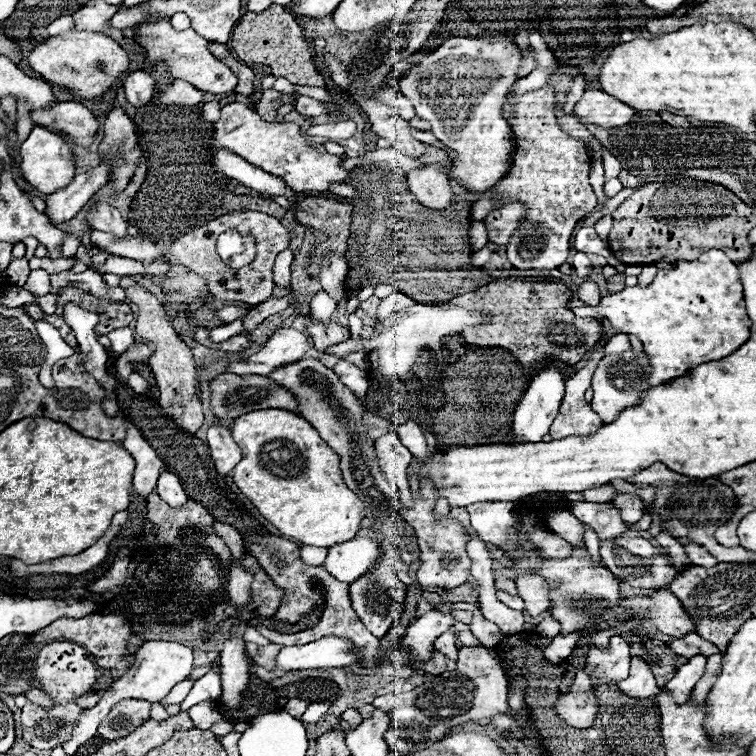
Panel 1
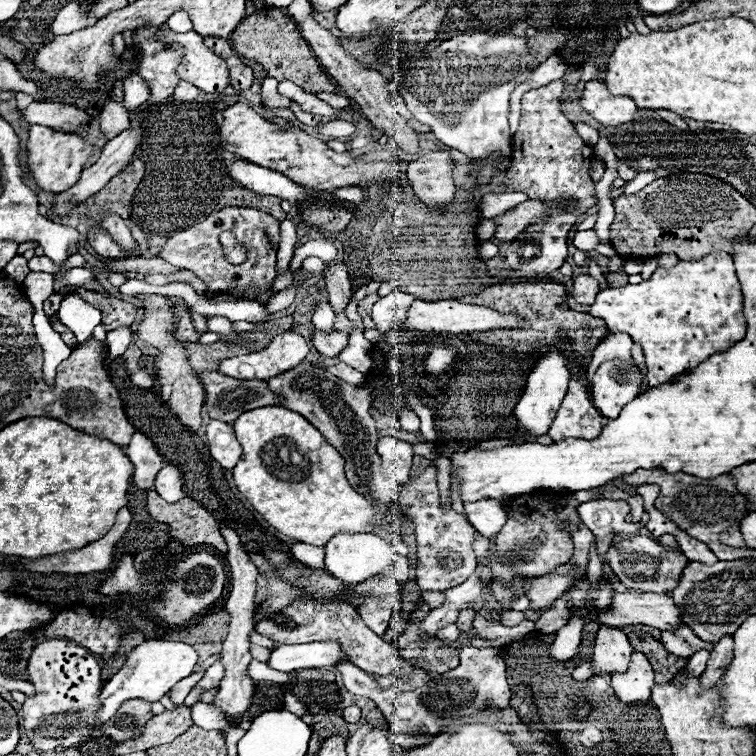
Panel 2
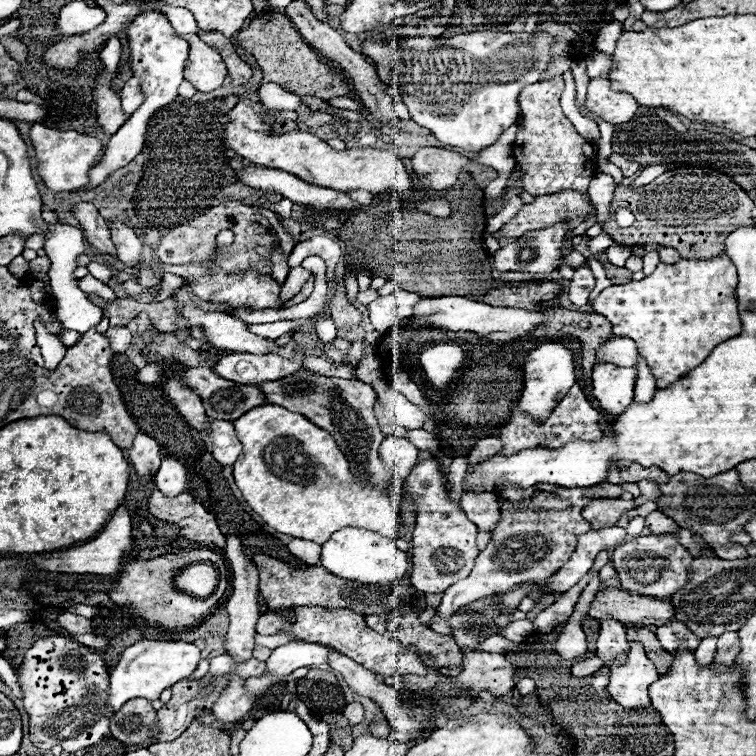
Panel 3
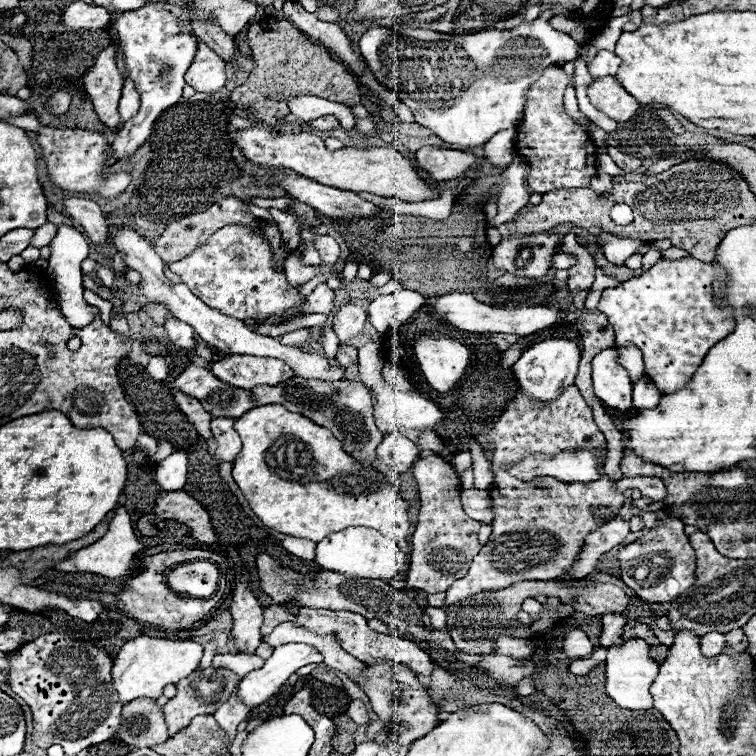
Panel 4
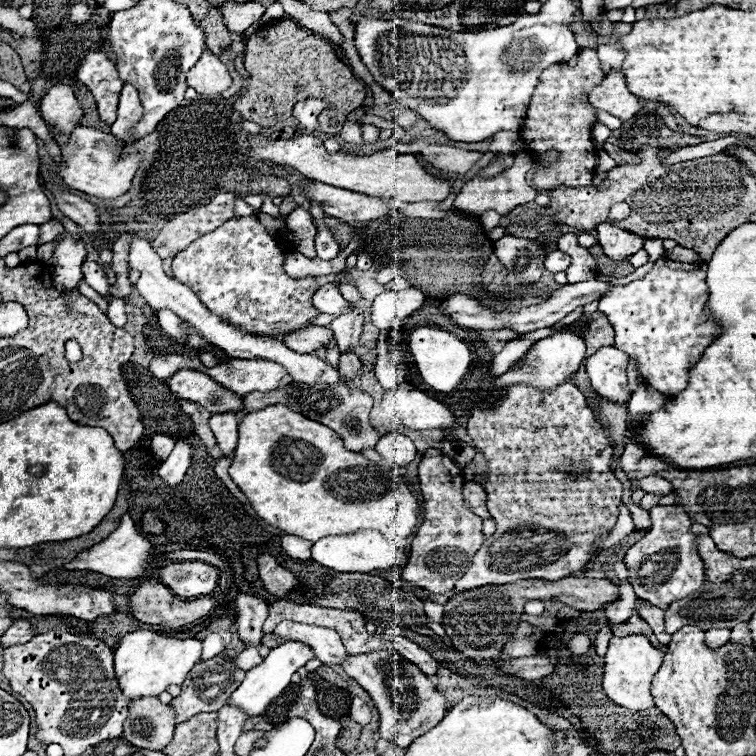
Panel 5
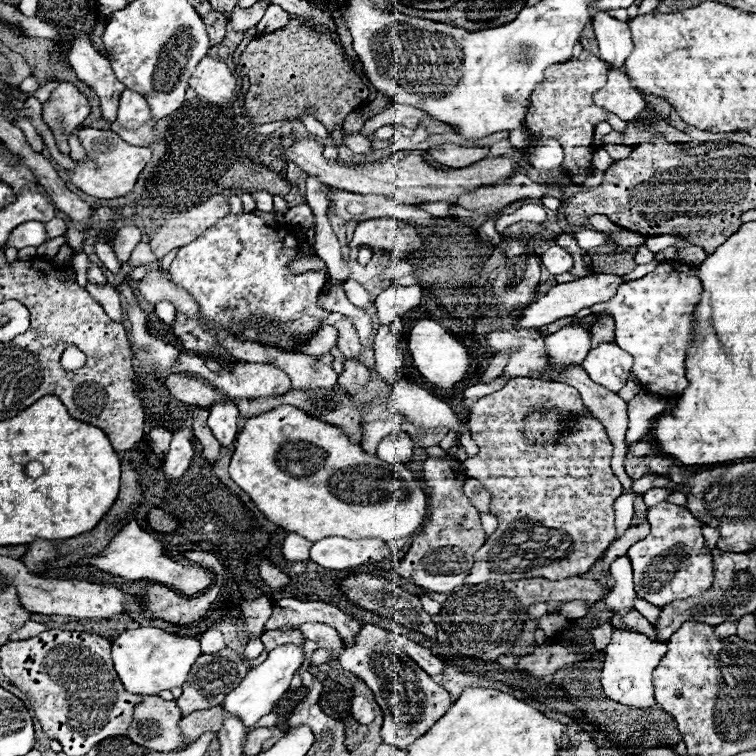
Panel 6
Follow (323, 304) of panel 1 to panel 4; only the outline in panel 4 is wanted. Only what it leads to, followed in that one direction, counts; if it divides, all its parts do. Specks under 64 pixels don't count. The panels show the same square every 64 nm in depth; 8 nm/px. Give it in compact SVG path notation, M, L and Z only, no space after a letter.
M322 326L322 330L320 330L320 344L322 344L322 348L324 348L328 358L336 356L340 340L336 338L336 332L332 330L332 326Z

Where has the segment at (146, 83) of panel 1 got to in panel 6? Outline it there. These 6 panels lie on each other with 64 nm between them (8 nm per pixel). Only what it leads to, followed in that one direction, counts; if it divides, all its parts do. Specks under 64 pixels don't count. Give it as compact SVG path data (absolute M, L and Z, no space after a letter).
M126 88L120 96L118 120L112 124L112 132L132 146L150 146L154 140L154 124L148 120L150 110L146 100L138 92Z

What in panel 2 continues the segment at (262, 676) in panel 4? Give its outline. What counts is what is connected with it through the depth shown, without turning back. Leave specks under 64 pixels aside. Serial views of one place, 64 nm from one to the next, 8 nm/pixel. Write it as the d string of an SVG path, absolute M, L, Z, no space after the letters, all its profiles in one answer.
M320 640L308 644L282 644L270 654L268 666L280 672L294 672L304 668L336 666L342 660L348 660L348 656L342 652L338 642Z

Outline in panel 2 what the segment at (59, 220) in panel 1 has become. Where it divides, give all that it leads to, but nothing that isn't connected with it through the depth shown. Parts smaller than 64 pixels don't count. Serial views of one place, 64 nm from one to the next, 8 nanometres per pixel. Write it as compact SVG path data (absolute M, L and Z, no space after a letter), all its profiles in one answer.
M136 114L136 118L134 118L132 124L130 124L130 130L126 130L126 132L122 132L118 138L112 138L110 142L106 142L100 160L98 160L94 166L86 168L86 170L80 174L80 180L78 180L72 188L68 188L68 190L64 190L64 192L60 192L60 194L54 196L54 216L70 216L72 208L76 208L76 206L82 204L86 198L90 198L90 196L94 196L96 192L100 192L100 190L110 182L112 176L116 176L118 172L122 172L122 170L128 166L128 162L134 158L134 152L136 152L136 148L138 148L138 144L140 144L140 116L142 116L142 114Z

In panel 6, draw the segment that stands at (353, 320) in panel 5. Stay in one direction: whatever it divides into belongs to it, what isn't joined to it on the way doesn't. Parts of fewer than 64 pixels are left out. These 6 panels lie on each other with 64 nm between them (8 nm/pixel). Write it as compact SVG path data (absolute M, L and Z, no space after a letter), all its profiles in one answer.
M344 316L340 322L336 322L336 324L332 324L332 326L338 330L338 348L340 348L340 352L342 352L346 358L358 360L362 344L360 344L360 338L358 338L356 328L354 328L354 324L352 324L352 318Z

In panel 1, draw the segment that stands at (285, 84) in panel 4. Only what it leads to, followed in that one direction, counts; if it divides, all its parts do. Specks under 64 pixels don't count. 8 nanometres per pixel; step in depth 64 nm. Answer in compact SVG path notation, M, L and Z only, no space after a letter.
M272 4L262 14L246 12L240 18L238 26L234 28L228 44L240 60L260 62L260 64L270 66L272 76L284 76L292 84L300 84L300 86L324 86L324 78L316 72L316 68L312 64L310 42L302 34L302 28L296 22L296 18L292 18L284 10L284 6Z

